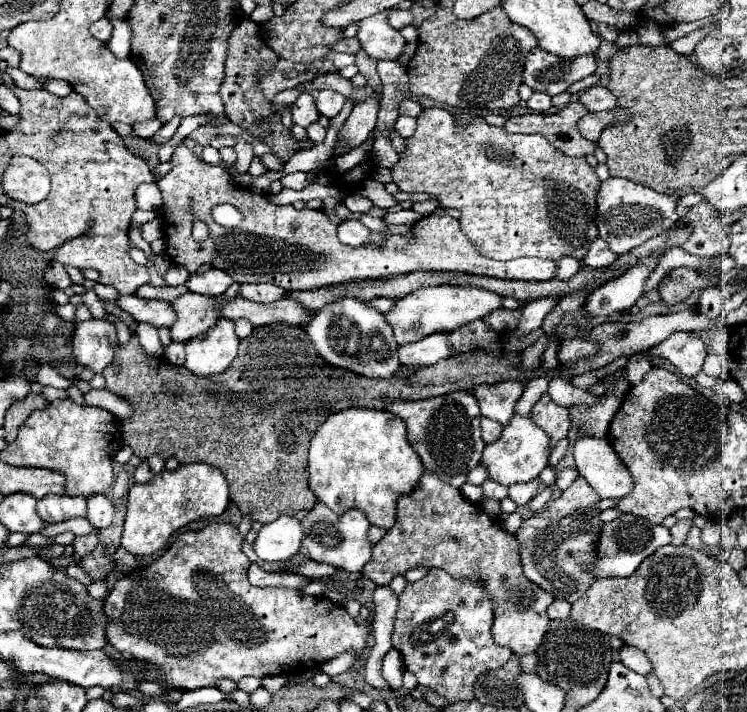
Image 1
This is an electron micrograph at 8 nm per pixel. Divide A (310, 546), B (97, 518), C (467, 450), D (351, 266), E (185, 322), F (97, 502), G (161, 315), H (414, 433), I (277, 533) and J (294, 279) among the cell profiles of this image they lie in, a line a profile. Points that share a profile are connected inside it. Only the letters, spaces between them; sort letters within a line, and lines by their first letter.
A
B F
C H
D J
E
G
I

